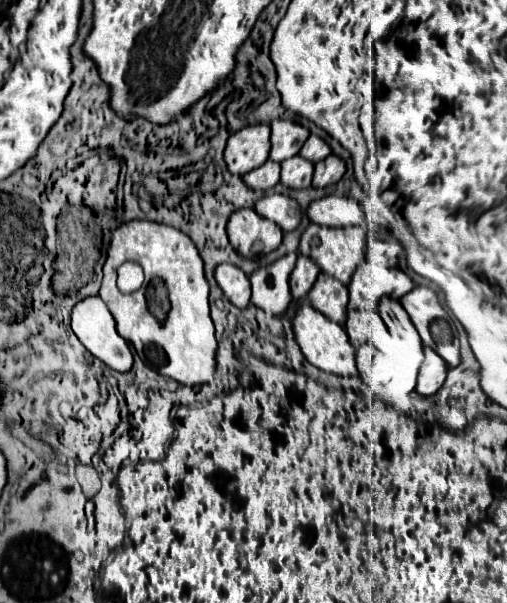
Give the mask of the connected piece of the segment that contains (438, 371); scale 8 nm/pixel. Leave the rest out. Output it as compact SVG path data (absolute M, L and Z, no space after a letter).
M424 348L424 352L426 352L426 360L418 374L416 392L422 396L432 396L434 392L438 392L438 388L442 388L442 380L446 380L446 372L450 368L442 360L442 356L438 356L438 352L434 352L432 348Z

